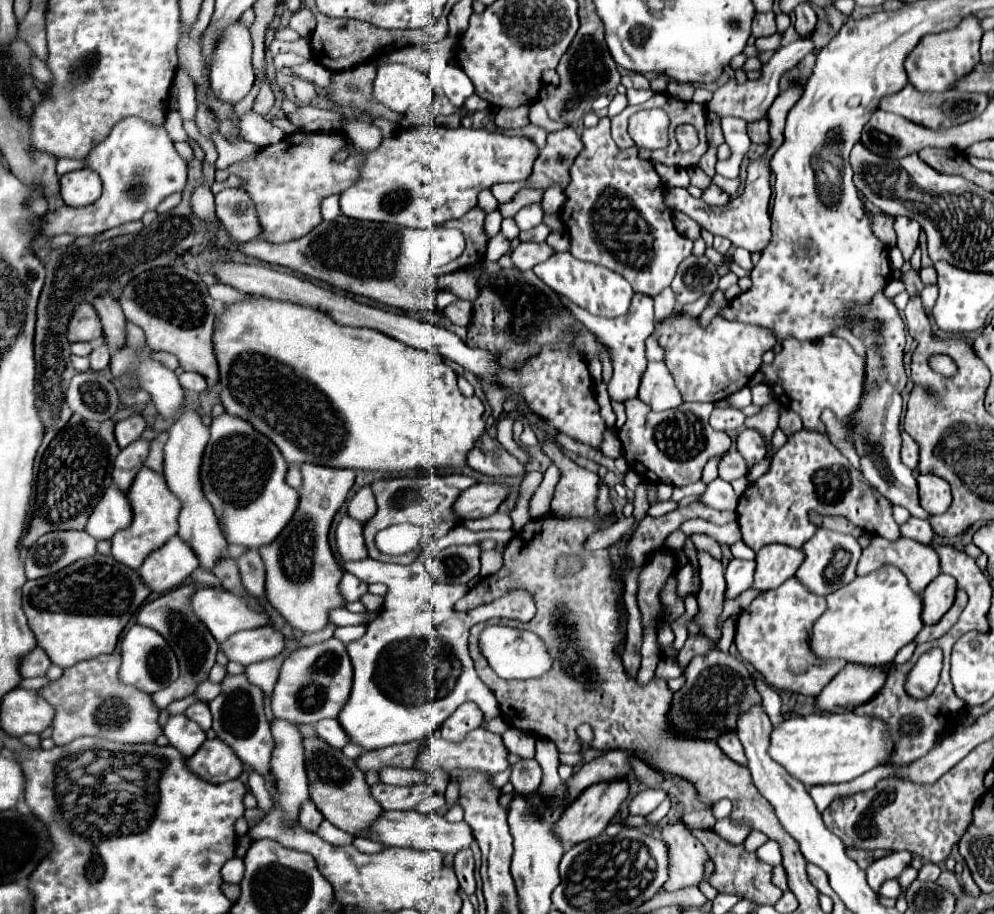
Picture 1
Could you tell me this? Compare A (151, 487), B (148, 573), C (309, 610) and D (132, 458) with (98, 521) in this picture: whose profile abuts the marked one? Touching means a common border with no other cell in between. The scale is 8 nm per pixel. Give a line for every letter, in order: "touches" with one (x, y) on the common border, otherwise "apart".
A: touches (132, 514)
B: apart
C: apart
D: touches (119, 486)

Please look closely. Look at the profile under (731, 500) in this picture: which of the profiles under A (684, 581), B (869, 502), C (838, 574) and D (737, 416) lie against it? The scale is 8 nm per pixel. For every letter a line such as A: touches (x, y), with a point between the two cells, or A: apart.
A: apart
B: touches (737, 504)
C: apart
D: apart

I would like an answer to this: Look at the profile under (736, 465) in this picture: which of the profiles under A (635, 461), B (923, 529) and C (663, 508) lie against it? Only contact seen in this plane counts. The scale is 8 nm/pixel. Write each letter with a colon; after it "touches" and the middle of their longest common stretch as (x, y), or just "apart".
A: touches (726, 452)
B: apart
C: apart

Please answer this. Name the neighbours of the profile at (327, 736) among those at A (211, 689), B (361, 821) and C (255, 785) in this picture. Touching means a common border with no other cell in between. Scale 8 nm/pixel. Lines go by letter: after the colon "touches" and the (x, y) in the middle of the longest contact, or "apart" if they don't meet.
A: apart
B: touches (327, 743)
C: apart

